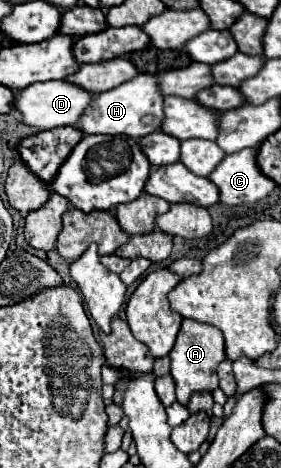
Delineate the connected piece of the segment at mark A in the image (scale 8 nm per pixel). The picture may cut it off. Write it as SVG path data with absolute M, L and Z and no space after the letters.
M183 319L181 329L177 333L175 347L169 353L171 357L171 377L177 385L177 401L187 405L189 395L193 391L213 391L219 383L217 379L217 365L225 359L225 339L223 333L213 325L203 325L199 321Z

